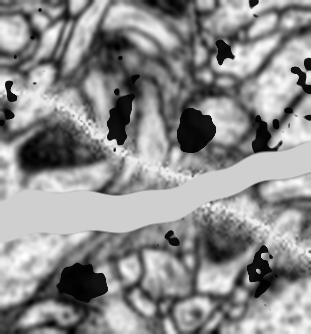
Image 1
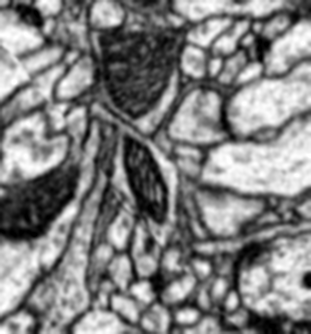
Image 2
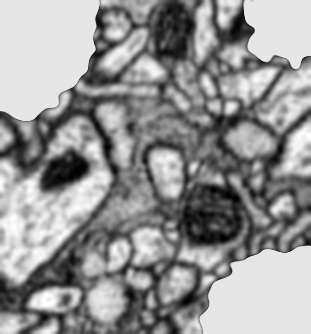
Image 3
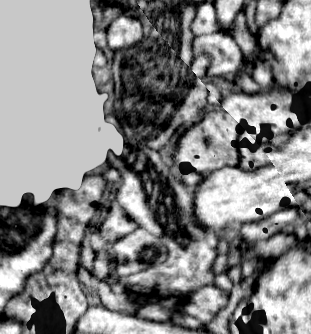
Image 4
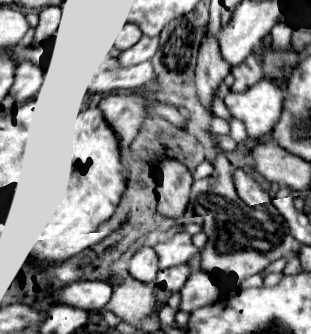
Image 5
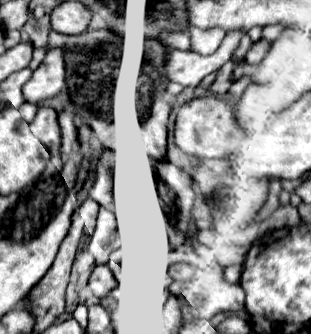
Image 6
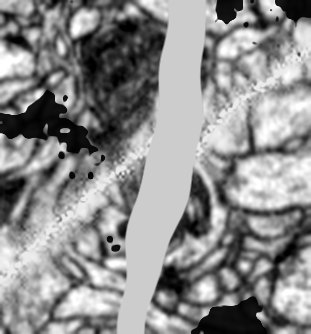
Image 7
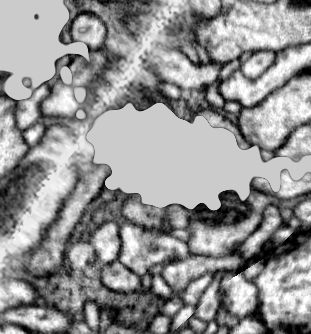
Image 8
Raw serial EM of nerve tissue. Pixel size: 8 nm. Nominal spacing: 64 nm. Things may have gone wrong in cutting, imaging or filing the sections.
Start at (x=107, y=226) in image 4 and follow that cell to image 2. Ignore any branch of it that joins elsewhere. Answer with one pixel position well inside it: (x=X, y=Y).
(x=120, y=234)

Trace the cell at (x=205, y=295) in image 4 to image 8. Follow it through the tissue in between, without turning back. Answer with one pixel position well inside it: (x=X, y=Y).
(x=161, y=325)

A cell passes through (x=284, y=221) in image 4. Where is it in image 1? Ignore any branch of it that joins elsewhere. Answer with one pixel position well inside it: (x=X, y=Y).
(x=231, y=228)

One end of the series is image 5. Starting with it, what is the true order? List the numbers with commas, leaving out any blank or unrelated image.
5, 3, 1, 8, 6, 2, 7, 4

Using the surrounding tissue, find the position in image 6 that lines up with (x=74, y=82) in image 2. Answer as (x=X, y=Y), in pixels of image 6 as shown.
(x=39, y=86)

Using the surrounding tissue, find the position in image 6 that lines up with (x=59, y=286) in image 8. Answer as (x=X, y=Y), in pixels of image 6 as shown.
(x=61, y=304)

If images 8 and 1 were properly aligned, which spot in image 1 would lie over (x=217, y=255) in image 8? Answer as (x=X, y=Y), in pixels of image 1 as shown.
(x=225, y=288)

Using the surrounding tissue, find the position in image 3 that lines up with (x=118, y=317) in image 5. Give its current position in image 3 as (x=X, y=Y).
(x=94, y=319)

